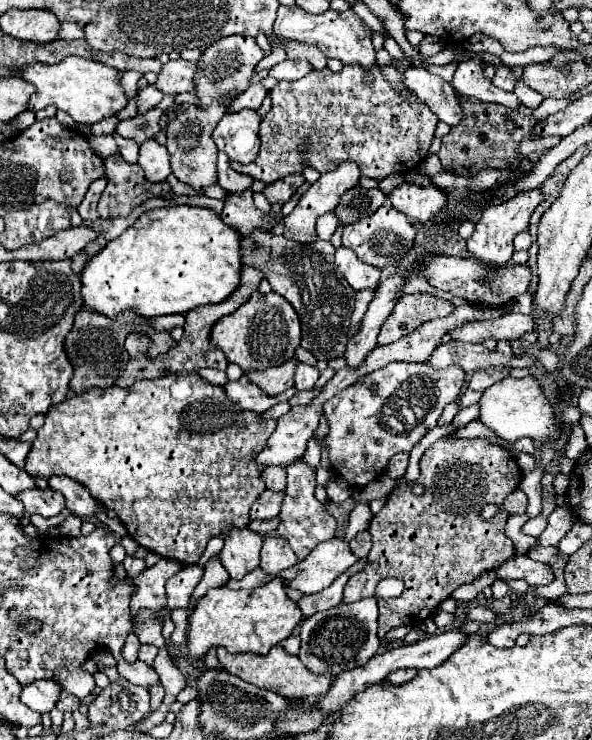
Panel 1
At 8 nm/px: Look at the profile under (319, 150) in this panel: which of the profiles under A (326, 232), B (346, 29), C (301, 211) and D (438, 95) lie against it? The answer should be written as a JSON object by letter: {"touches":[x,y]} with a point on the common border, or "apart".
{"A":"apart","B":{"touches":[356,67]},"C":{"touches":[341,162]},"D":{"touches":[421,101]}}

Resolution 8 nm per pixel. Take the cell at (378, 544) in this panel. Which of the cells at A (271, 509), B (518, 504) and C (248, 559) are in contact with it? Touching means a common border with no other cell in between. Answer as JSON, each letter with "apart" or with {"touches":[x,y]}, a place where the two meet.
{"A":"apart","B":{"touches":[508,494]},"C":"apart"}

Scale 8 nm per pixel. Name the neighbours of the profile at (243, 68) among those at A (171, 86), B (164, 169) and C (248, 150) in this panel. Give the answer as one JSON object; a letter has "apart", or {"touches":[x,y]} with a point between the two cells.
{"A":{"touches":[192,77]},"B":{"touches":[169,158]},"C":{"touches":[213,131]}}

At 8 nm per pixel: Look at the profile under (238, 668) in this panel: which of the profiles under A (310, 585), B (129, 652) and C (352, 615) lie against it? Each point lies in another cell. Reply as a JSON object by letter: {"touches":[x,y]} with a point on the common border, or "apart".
{"A":"apart","B":"apart","C":{"touches":[312,670]}}

